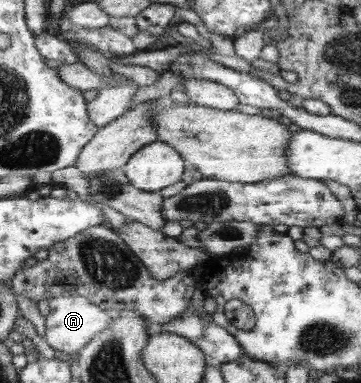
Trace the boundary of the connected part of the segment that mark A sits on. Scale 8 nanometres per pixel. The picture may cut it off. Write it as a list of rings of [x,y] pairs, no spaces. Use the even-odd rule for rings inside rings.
[[[61,294],[49,301],[50,311],[46,315],[46,331],[43,336],[46,342],[54,348],[70,355],[82,351],[98,334],[106,330],[113,321],[110,314],[101,306],[74,294]]]

